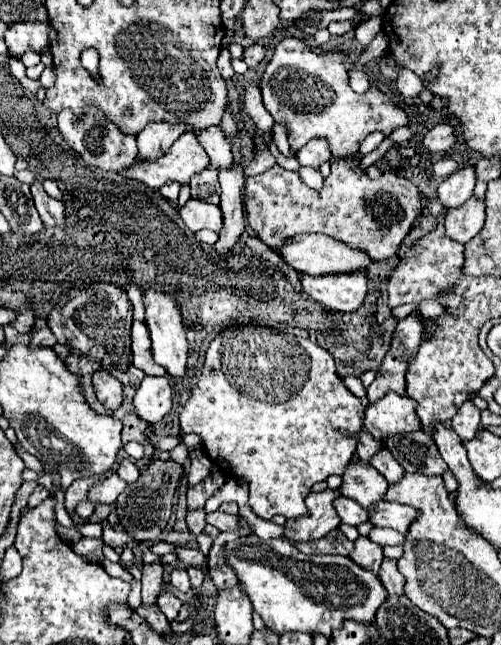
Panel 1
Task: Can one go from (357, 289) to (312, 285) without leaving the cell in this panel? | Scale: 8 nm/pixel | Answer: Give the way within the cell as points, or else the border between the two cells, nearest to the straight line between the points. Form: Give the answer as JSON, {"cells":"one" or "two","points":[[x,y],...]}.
{"cells":"one","points":[[355,287]]}

